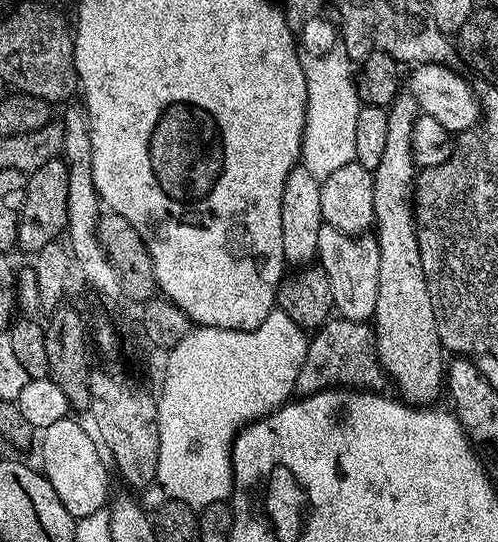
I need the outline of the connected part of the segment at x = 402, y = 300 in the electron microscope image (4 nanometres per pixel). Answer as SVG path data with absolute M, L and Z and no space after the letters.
M408 91L399 92L398 98L388 106L388 143L384 146L384 156L380 167L372 170L374 175L374 225L378 238L378 290L376 307L372 318L374 346L387 378L398 388L397 396L407 405L430 407L444 389L444 350L440 335L436 331L436 315L424 275L418 246L418 229L414 226L412 194L416 166L412 155L412 127L420 115L416 99Z

